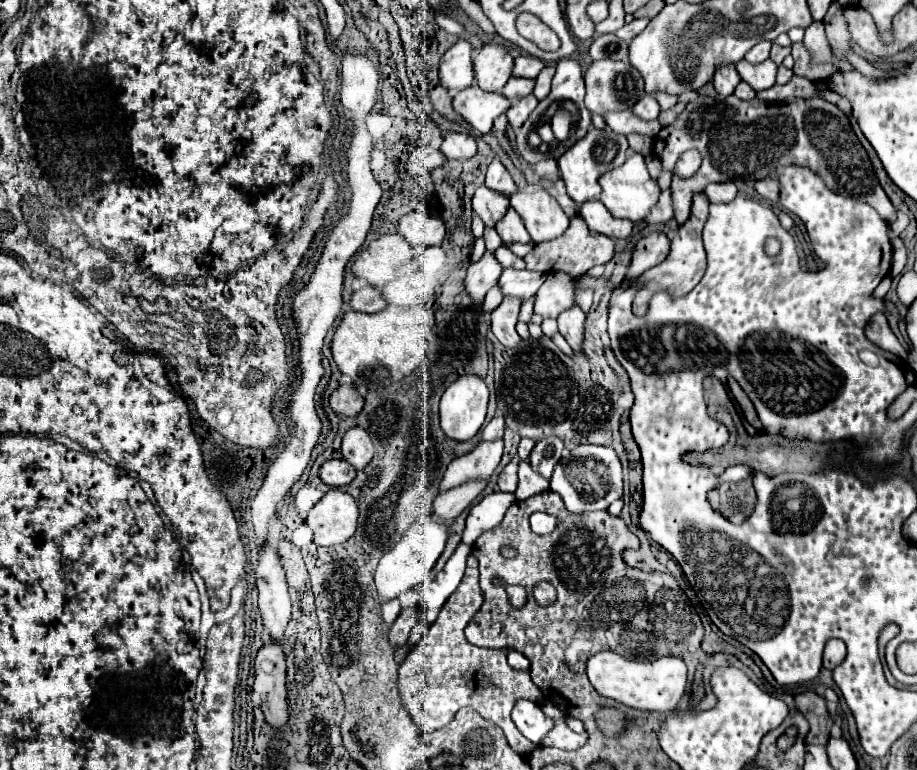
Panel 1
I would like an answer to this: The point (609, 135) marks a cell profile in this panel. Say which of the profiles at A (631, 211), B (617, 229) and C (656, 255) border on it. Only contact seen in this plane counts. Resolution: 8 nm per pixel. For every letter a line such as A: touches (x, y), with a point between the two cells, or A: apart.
A: touches (608, 171)
B: touches (588, 201)
C: apart

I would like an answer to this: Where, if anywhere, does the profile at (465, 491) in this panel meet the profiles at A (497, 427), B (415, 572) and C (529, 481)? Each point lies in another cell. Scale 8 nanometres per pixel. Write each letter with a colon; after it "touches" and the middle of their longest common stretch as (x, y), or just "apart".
A: apart
B: touches (439, 520)
C: apart

